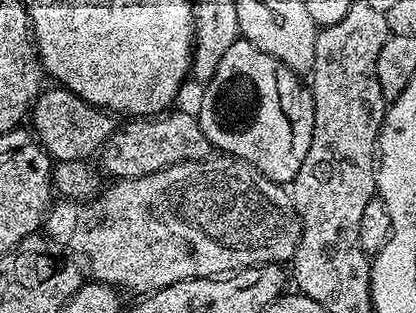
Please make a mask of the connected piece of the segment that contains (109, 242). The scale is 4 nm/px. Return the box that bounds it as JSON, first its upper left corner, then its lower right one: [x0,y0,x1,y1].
[42,155,300,295]

